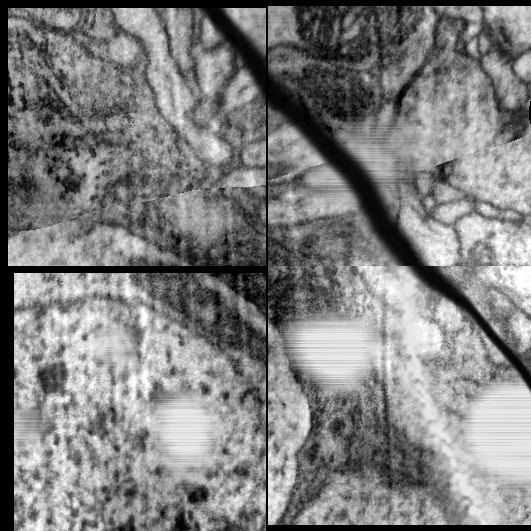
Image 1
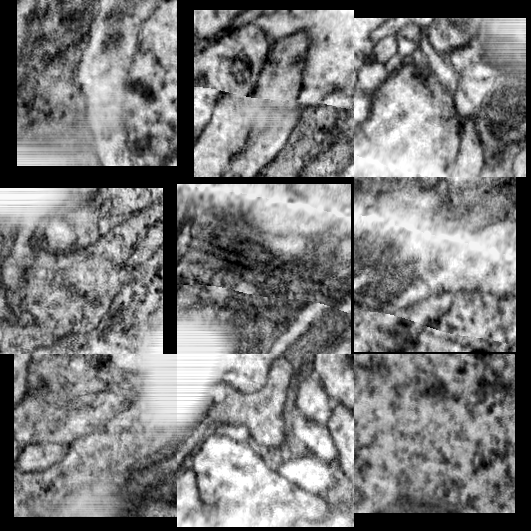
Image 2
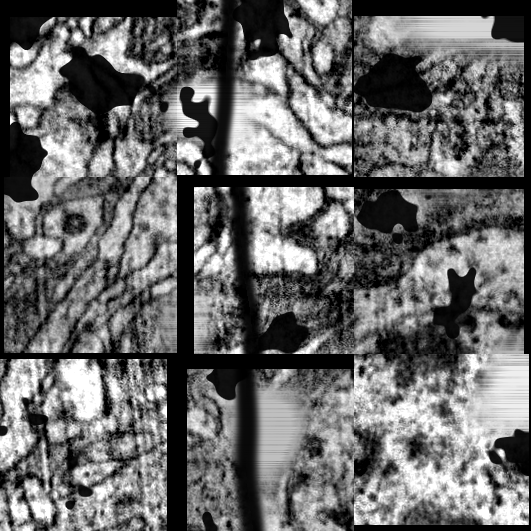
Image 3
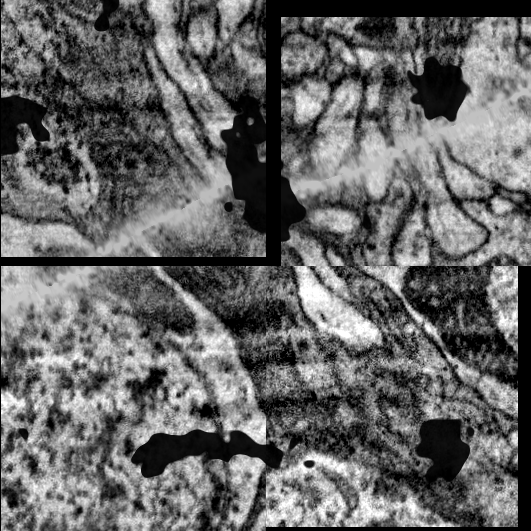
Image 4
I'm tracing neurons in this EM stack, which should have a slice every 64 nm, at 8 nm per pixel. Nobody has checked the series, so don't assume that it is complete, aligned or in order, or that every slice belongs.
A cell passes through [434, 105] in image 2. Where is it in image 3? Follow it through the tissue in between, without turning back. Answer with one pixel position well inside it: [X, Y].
[58, 151]

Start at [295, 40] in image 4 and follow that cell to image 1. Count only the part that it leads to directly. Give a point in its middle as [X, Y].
[342, 105]

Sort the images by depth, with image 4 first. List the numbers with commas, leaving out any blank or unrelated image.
4, 1, 2, 3

